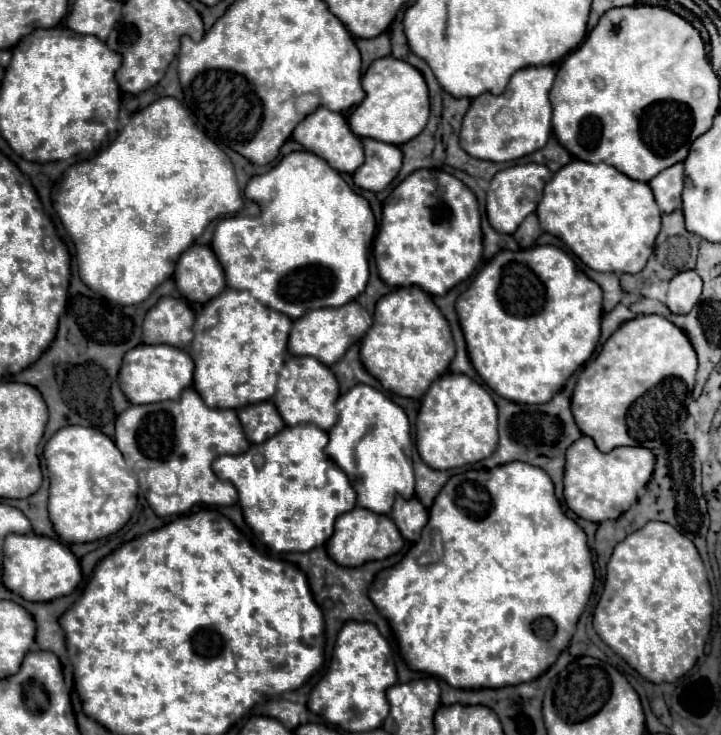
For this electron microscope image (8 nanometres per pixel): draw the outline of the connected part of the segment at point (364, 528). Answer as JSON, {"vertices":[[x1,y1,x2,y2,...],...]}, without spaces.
{"vertices":[[356,506,354,510,342,514,336,520,334,534,326,542,326,552,336,564,356,568,356,566,362,566,364,562,384,560,384,558,396,554,402,546,404,546,404,538,398,534,398,528,394,526,394,522,388,516,374,514,374,512,366,510,366,508]]}

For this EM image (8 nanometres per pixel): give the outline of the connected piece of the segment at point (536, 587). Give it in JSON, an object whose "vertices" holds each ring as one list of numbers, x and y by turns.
{"vertices":[[510,462,506,466,496,466,494,470,468,470,462,476,454,476,454,482,448,482,442,488,442,494,438,494,438,498,434,500,434,506,430,508,430,522,424,530,420,544,414,544,402,562,378,572,368,594,376,610,388,620,390,628,394,630,400,654,404,662,410,666,410,670,438,676,454,688,480,690,480,688,516,686,542,676,556,662,556,658,568,646,572,634,576,632,578,618,592,594,594,580,596,576,586,534,574,520,564,516,560,502,554,496,554,484,550,476,542,468,530,466,526,462]]}

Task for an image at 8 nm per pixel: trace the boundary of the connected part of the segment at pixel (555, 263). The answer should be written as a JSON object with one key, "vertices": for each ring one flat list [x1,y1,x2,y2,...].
{"vertices":[[534,246,518,252,504,250,476,274,472,286,458,296,456,312,470,362,488,388,518,404,542,404,560,392,566,380,592,356,600,338,602,290,556,246]]}

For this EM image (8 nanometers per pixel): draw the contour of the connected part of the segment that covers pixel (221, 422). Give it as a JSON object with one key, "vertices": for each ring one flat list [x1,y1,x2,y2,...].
{"vertices":[[186,388,176,402,156,402,124,410,116,420,114,442,130,468,136,468,138,464,144,468,168,466,176,472,180,484,172,496,158,496,156,492,146,494,150,508,160,517,186,514,196,504,234,506,238,502,234,486,230,486,230,482,222,482,210,464,218,456,246,452,250,442,242,434,242,426,234,410,208,408,194,388]]}

